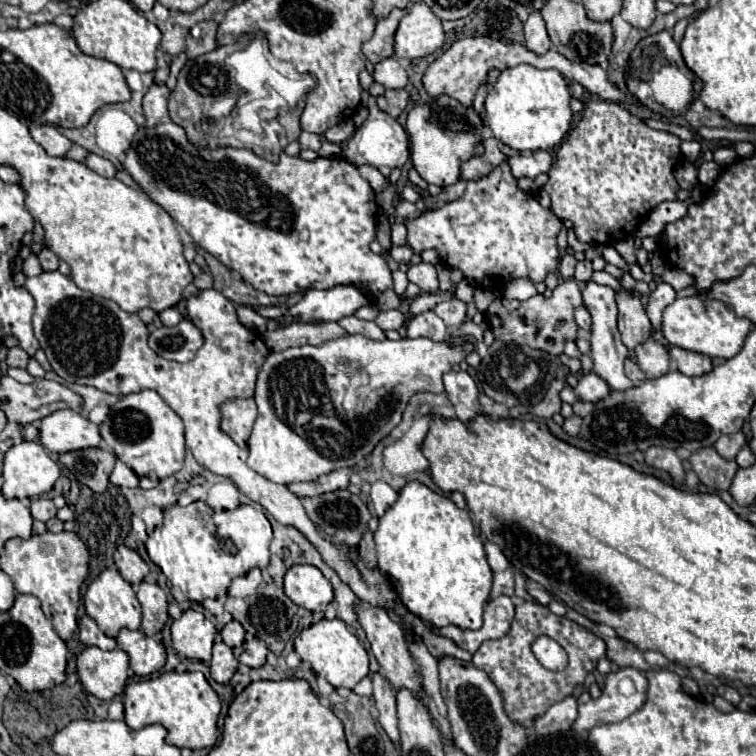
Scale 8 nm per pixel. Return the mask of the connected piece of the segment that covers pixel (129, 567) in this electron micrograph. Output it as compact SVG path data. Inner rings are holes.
M119 546L117 552L115 552L115 556L113 556L113 560L115 560L115 566L119 568L121 576L123 576L129 584L133 584L133 586L139 586L139 582L141 582L141 580L145 578L145 574L149 572L147 562L145 562L135 550L131 550L131 548L127 548L127 546Z

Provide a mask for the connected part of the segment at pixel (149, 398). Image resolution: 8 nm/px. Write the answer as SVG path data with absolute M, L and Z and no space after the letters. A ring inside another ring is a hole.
M153 390L123 396L111 408L109 418L101 424L101 436L103 442L115 450L115 456L123 460L129 468L133 468L139 476L163 480L183 468L185 460L183 420Z

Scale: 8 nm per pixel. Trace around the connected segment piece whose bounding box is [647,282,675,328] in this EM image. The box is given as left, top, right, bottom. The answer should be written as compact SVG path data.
M661 282L661 284L651 292L649 306L647 306L647 314L649 314L649 320L651 320L653 328L659 328L661 310L663 310L667 304L673 304L673 302L675 302L675 290L673 290L673 286L669 286L667 282Z

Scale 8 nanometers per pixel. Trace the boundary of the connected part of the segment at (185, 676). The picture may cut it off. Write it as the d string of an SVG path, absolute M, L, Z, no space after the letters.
M163 672L157 678L131 682L125 688L125 722L133 730L149 724L167 728L167 742L177 748L211 748L217 742L217 716L221 710L219 696L201 672Z

